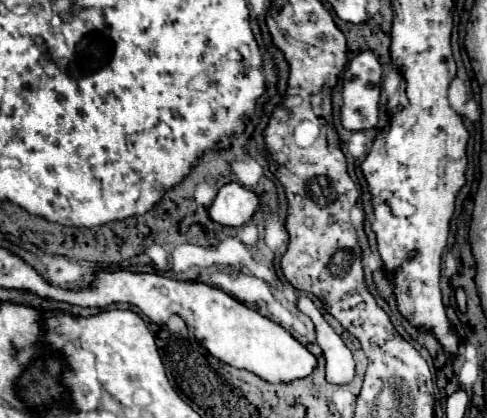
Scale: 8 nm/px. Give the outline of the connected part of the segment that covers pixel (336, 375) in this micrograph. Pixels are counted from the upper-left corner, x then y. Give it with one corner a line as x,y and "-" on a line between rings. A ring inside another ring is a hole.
302,295
298,299
298,309
306,313
314,327
316,327
316,339
324,339
324,359
326,359
326,379
330,383
348,383
354,377
354,359
350,349
344,345
344,341
334,333
334,329
324,321
318,307

